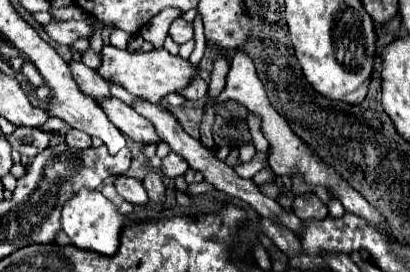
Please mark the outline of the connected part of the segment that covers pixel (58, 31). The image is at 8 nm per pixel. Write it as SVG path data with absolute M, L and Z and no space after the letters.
M51 19L47 25L43 25L43 29L47 31L47 35L61 43L61 45L73 45L77 41L77 37L87 37L91 35L91 27L89 27L89 21L91 19L83 19L83 21L75 21L75 19L69 19L69 21L57 21L57 19Z

